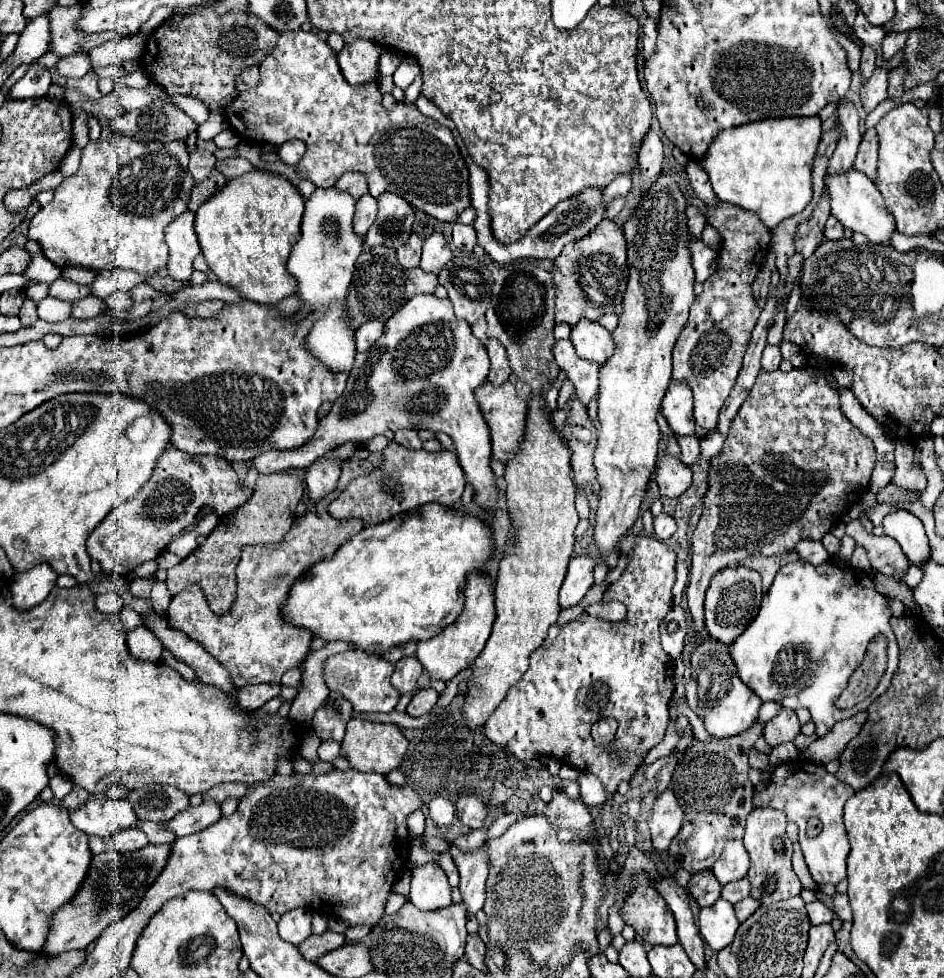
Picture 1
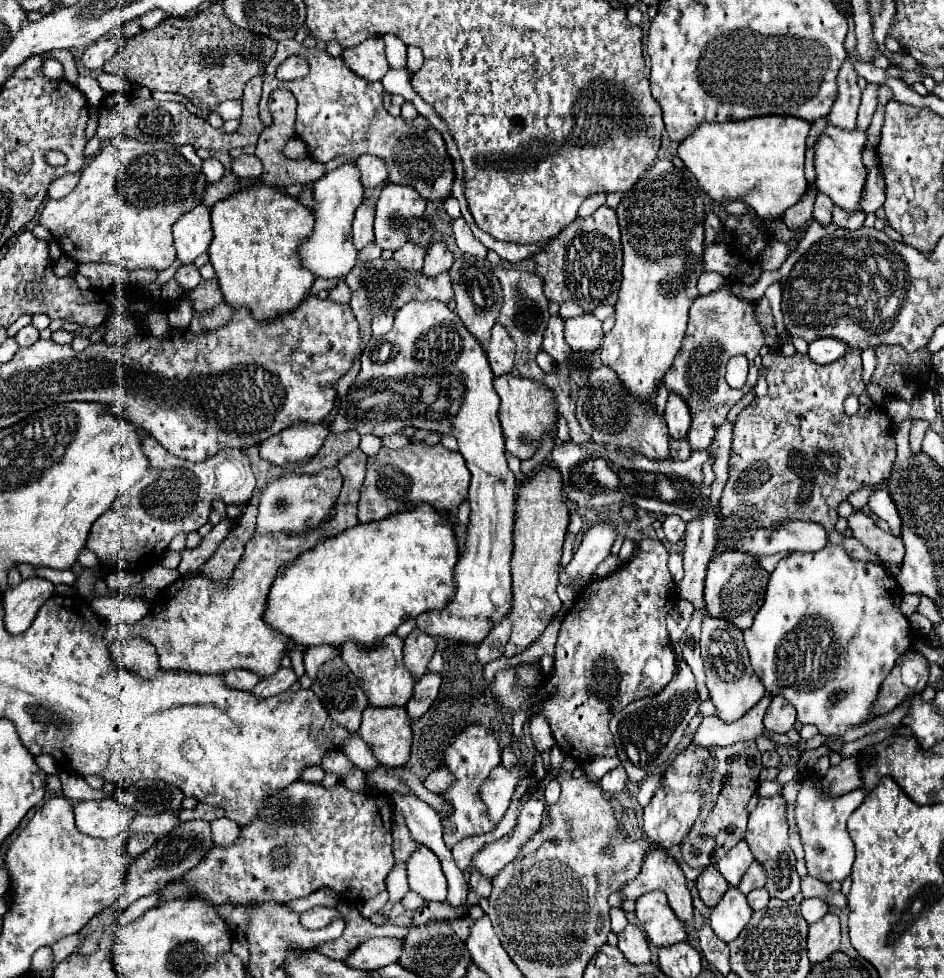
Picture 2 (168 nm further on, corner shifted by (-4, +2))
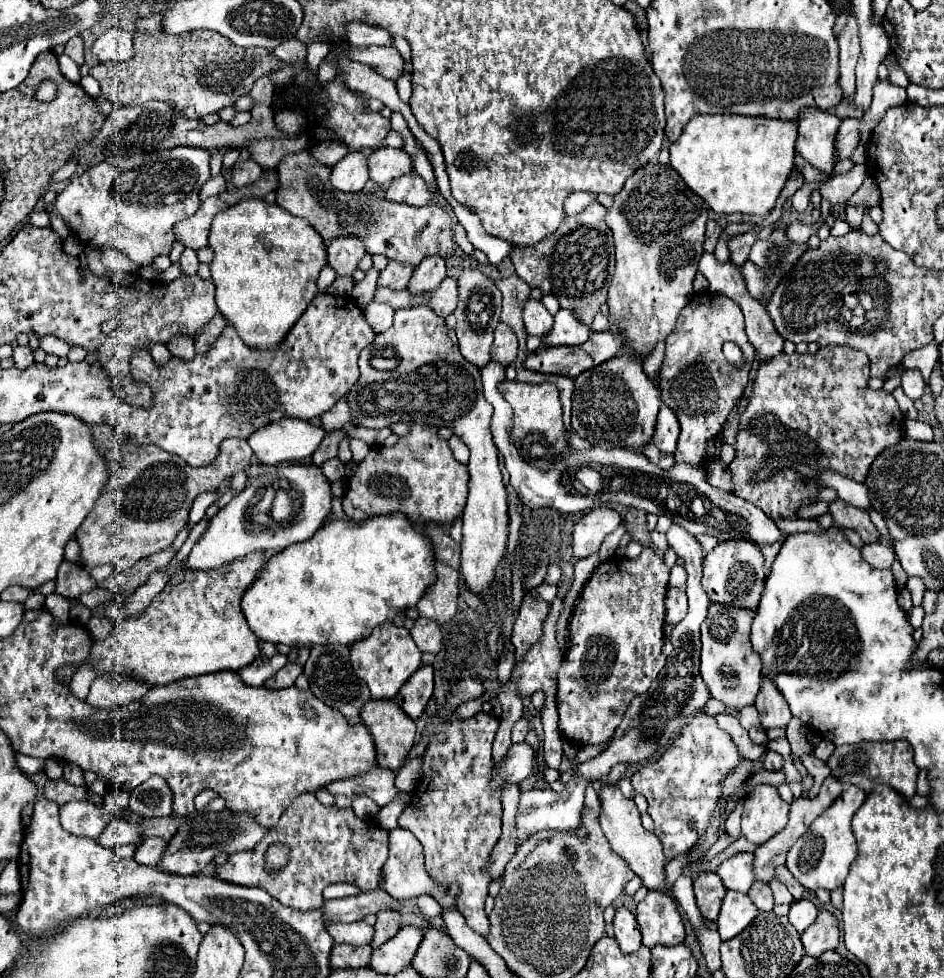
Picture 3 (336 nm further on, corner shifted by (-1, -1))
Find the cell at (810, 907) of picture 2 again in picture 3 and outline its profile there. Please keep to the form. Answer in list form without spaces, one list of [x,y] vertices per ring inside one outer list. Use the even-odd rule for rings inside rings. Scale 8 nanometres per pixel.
[[[797,900],[791,904],[789,912],[787,912],[787,918],[789,922],[793,924],[793,928],[801,934],[817,916],[817,908],[811,900]]]

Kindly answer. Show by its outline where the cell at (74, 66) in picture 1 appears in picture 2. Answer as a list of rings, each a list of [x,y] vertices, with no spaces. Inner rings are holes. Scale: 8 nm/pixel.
[[[114,37],[112,39],[100,39],[94,45],[86,47],[86,51],[80,57],[80,65],[86,71],[98,71],[104,67],[104,63],[108,59],[114,57],[116,51],[118,51],[118,41]]]

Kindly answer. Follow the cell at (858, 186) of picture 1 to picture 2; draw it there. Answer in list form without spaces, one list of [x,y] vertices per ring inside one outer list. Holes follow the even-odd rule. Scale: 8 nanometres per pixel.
[[[832,125],[820,135],[816,143],[816,185],[820,193],[826,193],[836,207],[854,213],[862,211],[862,193],[866,183],[866,167],[862,163],[862,151],[868,141],[868,135],[864,131],[840,131]]]

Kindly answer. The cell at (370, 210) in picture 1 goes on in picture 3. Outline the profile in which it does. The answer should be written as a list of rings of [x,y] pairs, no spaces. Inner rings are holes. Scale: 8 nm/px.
[[[355,236],[337,238],[327,246],[327,264],[337,272],[337,276],[351,276],[363,256],[365,246]]]

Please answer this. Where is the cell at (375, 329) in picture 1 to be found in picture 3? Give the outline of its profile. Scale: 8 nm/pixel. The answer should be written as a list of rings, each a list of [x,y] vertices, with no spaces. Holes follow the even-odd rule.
[[[371,302],[363,312],[369,324],[373,324],[375,332],[385,332],[393,324],[393,308],[389,304]]]

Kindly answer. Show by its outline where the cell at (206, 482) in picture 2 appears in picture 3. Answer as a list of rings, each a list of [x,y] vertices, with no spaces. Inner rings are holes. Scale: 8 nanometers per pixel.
[[[93,424],[91,436],[93,442],[101,448],[105,462],[109,464],[111,482],[97,498],[93,512],[87,514],[87,518],[75,532],[75,538],[79,542],[79,566],[83,566],[85,570],[91,570],[101,564],[111,564],[117,572],[121,572],[131,568],[141,558],[169,548],[179,530],[189,520],[189,508],[193,498],[201,492],[215,490],[221,480],[233,476],[233,472],[247,470],[253,458],[253,450],[249,448],[247,440],[241,438],[225,438],[213,464],[193,468],[185,460],[165,452],[155,444],[129,444],[121,436],[121,432],[109,428],[109,424]],[[115,480],[119,480],[121,484],[127,484],[127,480],[131,480],[129,486],[135,488],[135,494],[129,504],[131,510],[127,510],[127,504],[123,508],[123,490],[121,484],[117,484]]]

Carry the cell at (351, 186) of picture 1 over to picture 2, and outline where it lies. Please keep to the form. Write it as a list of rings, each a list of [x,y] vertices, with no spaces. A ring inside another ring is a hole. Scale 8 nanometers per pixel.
[[[364,155],[364,157],[358,157],[354,165],[360,169],[360,181],[366,189],[368,187],[378,187],[378,185],[384,183],[386,165],[384,165],[382,159],[372,157],[372,155]]]

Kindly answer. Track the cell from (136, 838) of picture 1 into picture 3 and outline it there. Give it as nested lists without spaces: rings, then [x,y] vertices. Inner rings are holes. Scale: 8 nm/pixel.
[[[149,838],[149,840],[145,840],[145,842],[141,842],[137,846],[135,860],[139,864],[145,864],[145,866],[157,866],[157,862],[161,860],[165,848],[167,848],[165,840],[161,840],[161,838]]]

